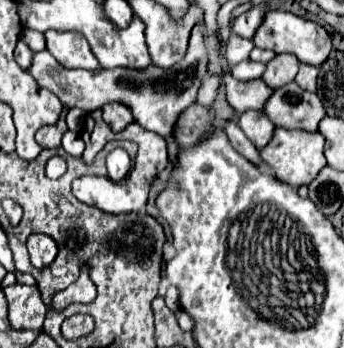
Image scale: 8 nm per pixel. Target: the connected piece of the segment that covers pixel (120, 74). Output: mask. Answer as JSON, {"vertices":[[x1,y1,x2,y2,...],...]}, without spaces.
{"vertices":[[197,27,189,39,189,51,185,59,171,69,159,69,151,65,147,67,147,71,131,71,127,67,115,67,115,69,99,69,95,73,89,73,85,69,65,69,49,55,49,51,39,51,33,55,27,73,39,83,39,87,55,93,61,99,61,103,67,107,79,107,87,113,115,101,131,107,131,113,135,115,135,121,141,127,151,129,167,139,169,155,175,159,177,145,171,139,171,131,179,113,187,109,191,103,195,103,197,89,201,85,203,75,207,73,205,65,207,65,207,51,203,45,203,35]]}

